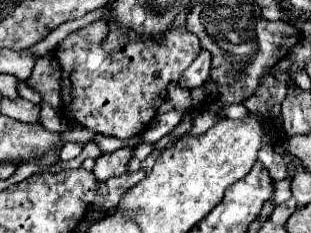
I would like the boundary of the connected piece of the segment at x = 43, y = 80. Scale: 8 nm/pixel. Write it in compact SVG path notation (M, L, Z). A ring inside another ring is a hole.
M40 57L32 69L32 75L24 79L24 83L36 89L46 103L58 109L62 103L60 79L62 79L62 71L58 61L54 57Z

